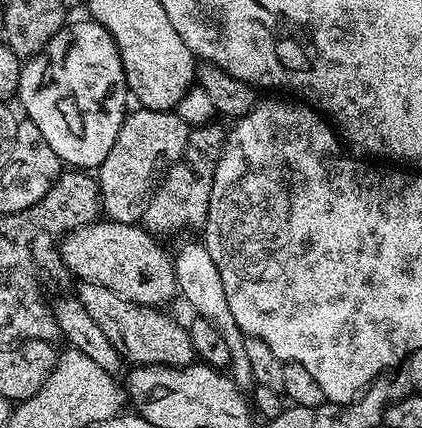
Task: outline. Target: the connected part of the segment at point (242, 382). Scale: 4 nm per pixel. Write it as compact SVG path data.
M206 243L181 245L176 252L173 252L173 263L178 295L187 299L187 304L195 311L196 317L213 322L213 326L217 326L217 330L221 330L226 344L229 345L229 354L231 355L229 375L231 380L238 388L254 389L256 382L253 378L253 366L249 366L249 357L245 354L247 337L237 326L237 322L233 318L233 310L229 310L229 302L225 298L225 286L221 286L221 270L217 270Z

